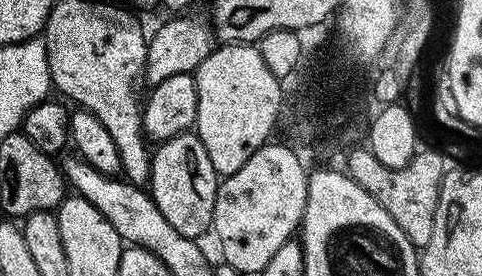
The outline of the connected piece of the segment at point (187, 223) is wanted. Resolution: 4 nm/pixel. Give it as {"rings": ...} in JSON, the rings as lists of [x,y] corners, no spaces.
{"rings":[[[196,132],[173,138],[151,157],[149,196],[168,222],[185,237],[198,240],[212,228],[219,176]]]}

